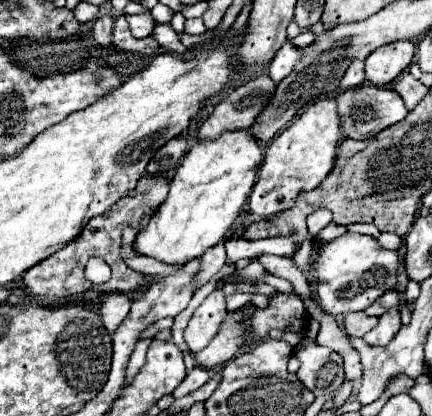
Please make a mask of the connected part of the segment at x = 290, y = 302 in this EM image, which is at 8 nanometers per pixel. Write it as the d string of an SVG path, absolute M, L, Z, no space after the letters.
M278 294L270 298L270 306L266 310L256 308L250 324L250 338L260 342L272 328L280 328L284 332L300 334L306 328L306 308L296 294Z

